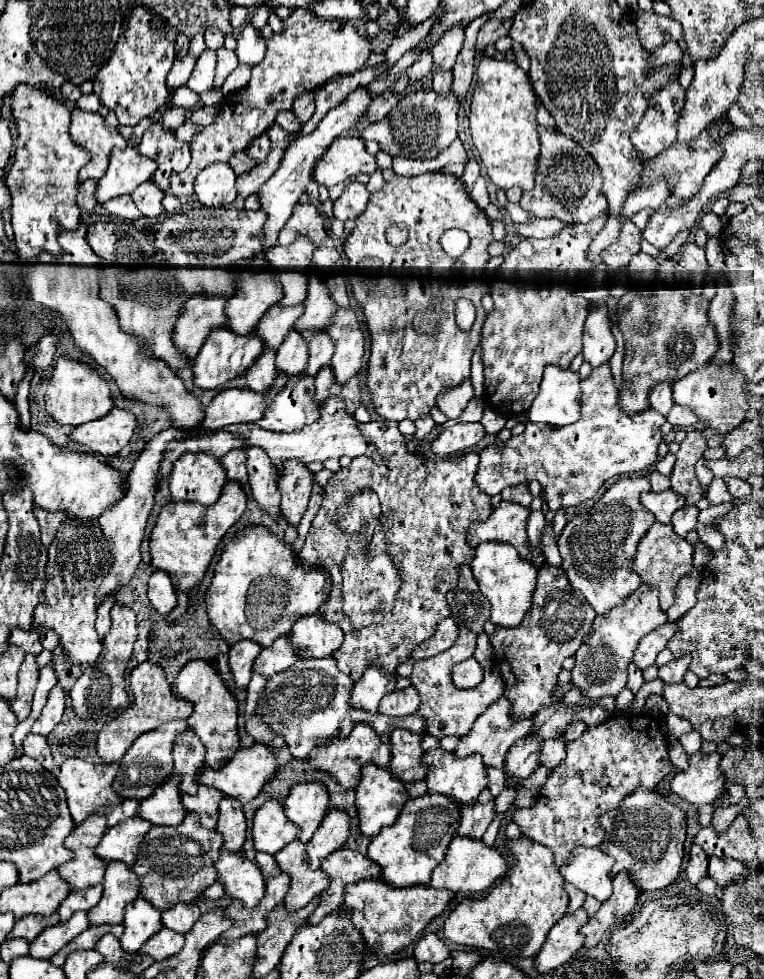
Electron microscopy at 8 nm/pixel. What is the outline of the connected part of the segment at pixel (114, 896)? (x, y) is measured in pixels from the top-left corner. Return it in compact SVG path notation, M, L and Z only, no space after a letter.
M110 863L104 873L104 893L96 907L88 911L90 925L102 925L102 923L122 923L124 909L128 903L132 903L138 893L138 877L122 865L122 863Z

